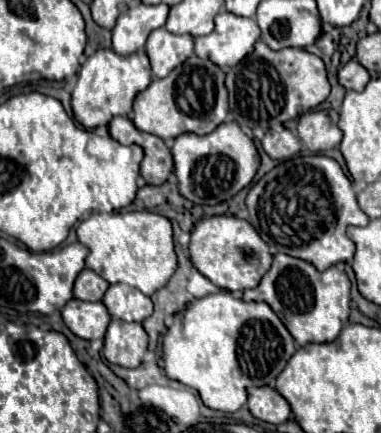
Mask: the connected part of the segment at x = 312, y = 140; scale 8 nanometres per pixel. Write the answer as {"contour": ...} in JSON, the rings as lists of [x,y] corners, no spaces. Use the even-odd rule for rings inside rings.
{"contour":[[[313,110],[313,112],[307,112],[299,118],[299,138],[301,142],[311,150],[311,152],[325,152],[325,150],[333,150],[339,146],[343,134],[337,126],[339,122],[339,114],[335,110]]]}

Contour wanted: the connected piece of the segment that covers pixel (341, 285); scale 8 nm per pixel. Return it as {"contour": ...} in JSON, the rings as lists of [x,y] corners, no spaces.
{"contour":[[[275,254],[269,272],[261,278],[257,288],[245,290],[243,300],[269,304],[275,314],[279,314],[295,342],[305,346],[311,342],[333,342],[339,336],[349,318],[349,288],[351,284],[347,274],[339,272],[335,266],[319,272],[309,262],[287,254]]]}

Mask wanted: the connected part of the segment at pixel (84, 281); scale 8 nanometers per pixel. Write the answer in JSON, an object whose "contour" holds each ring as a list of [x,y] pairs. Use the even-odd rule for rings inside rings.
{"contour":[[[83,270],[77,280],[75,280],[75,288],[73,288],[73,296],[77,300],[87,300],[87,302],[97,302],[103,298],[103,294],[107,292],[109,282],[103,280],[99,274],[95,274],[93,270]]]}

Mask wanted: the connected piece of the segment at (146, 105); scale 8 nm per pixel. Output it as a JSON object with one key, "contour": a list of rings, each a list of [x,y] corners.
{"contour":[[[197,54],[189,56],[181,66],[171,70],[165,78],[155,78],[147,90],[135,98],[133,106],[133,124],[149,134],[155,134],[163,140],[177,138],[185,132],[209,134],[219,124],[225,122],[229,112],[227,106],[227,88],[225,72],[215,66],[211,60],[203,60]]]}

